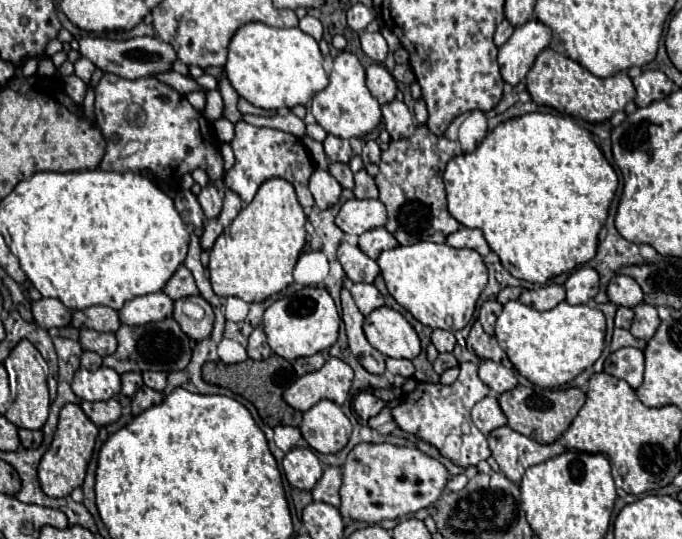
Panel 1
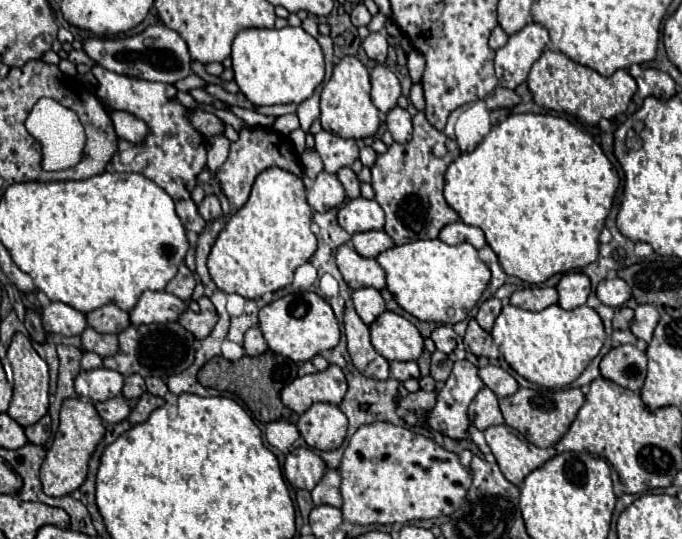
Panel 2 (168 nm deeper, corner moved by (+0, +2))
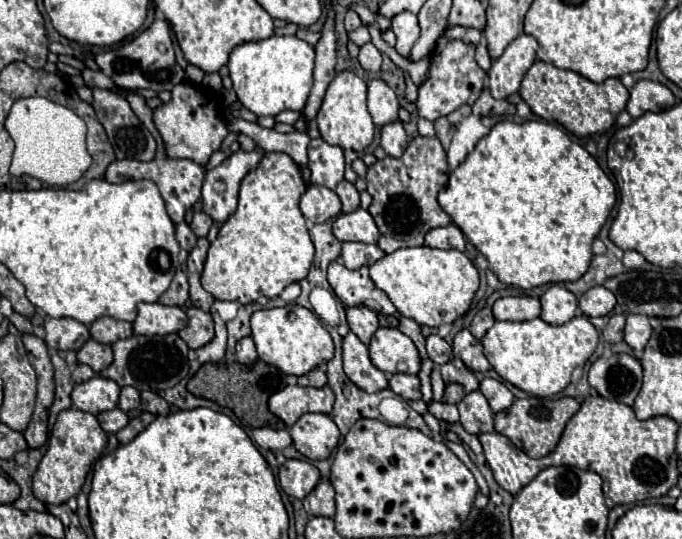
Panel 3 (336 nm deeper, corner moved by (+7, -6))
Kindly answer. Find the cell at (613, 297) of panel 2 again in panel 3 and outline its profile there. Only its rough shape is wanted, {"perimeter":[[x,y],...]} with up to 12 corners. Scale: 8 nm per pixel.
{"perimeter":[[594,286],[578,298],[586,316],[606,316],[616,306],[608,288]]}

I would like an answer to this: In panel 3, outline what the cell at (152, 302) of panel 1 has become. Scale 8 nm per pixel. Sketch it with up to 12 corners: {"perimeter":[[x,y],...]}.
{"perimeter":[[138,304],[134,334],[180,332],[188,316],[178,306]]}

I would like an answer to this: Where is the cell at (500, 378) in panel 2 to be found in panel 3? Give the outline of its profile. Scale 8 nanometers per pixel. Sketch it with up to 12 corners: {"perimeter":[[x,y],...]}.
{"perimeter":[[494,378],[480,382],[480,392],[494,412],[510,408],[514,394]]}

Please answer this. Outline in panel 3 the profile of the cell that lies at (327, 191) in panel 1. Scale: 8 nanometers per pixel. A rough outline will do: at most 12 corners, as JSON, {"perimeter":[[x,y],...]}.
{"perimeter":[[308,186],[300,210],[318,224],[336,218],[342,204],[334,190]]}

